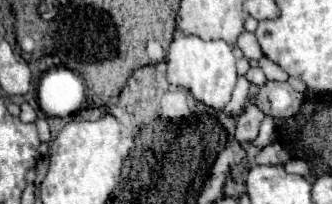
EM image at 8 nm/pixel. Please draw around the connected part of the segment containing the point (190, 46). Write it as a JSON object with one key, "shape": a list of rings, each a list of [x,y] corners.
{"shape":[[[178,34],[168,50],[166,56],[168,62],[168,82],[176,86],[188,88],[196,100],[212,106],[212,108],[224,108],[232,96],[232,90],[236,86],[236,56],[232,52],[232,46],[222,40],[202,40],[192,34]]]}

